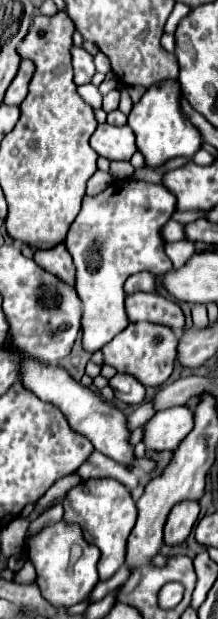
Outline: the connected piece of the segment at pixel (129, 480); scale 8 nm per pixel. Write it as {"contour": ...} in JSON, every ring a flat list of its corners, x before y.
{"contour":[[93,452,77,470,81,478,115,478,121,484,125,484,129,490,135,490,139,486,137,474,129,472,125,466,119,462,113,462,111,458,105,458,101,452]]}

